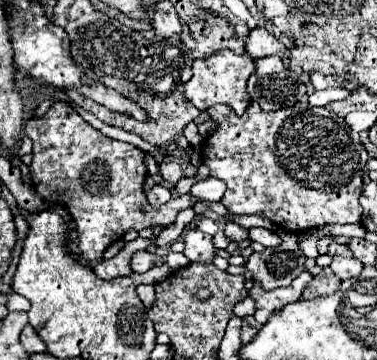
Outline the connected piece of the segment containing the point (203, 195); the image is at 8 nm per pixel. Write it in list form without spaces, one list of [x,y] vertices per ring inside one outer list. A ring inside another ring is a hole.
[[[208,176],[208,178],[202,178],[198,182],[194,182],[194,186],[190,188],[190,194],[196,198],[196,200],[208,200],[208,202],[218,202],[222,198],[226,190],[226,184],[222,184],[222,180],[214,178],[214,176]]]

